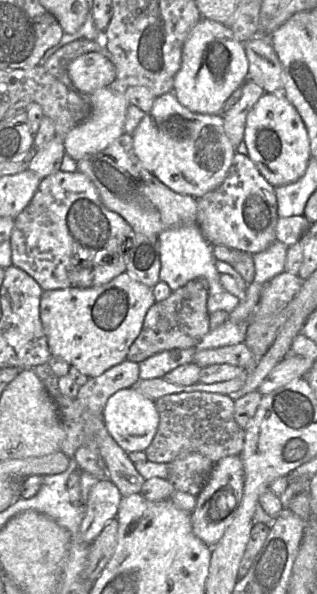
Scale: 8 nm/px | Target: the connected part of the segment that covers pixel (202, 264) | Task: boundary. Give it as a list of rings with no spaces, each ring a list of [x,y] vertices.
[[[185,225],[163,231],[158,235],[161,268],[159,278],[165,282],[172,292],[197,278],[205,278],[208,282],[208,313],[225,311],[230,313],[239,304],[240,300],[228,293],[220,284],[219,273],[216,269],[212,246],[202,236],[197,225]]]

